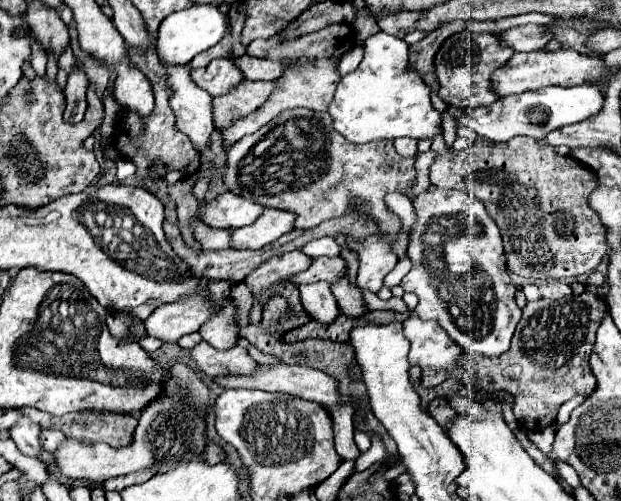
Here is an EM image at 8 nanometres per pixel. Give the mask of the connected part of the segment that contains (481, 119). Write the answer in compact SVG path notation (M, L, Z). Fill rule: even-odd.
M547 86L533 92L505 96L501 98L501 102L495 102L493 106L467 108L463 124L473 128L479 136L485 136L493 142L505 142L519 134L543 140L545 134L549 134L551 130L597 116L603 110L603 106L605 106L605 92L599 86L573 86L573 88Z

